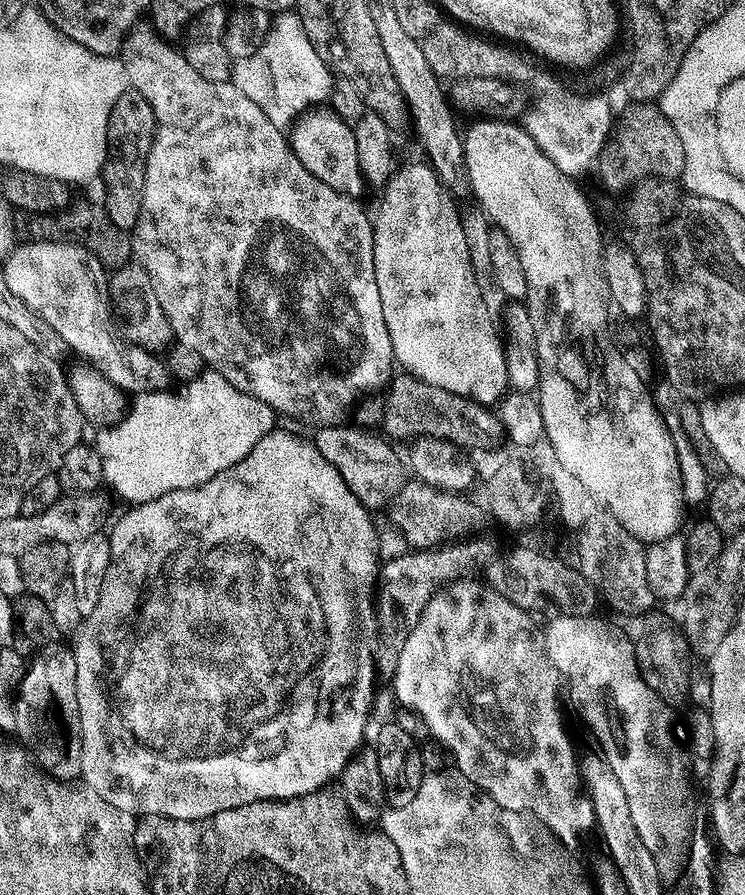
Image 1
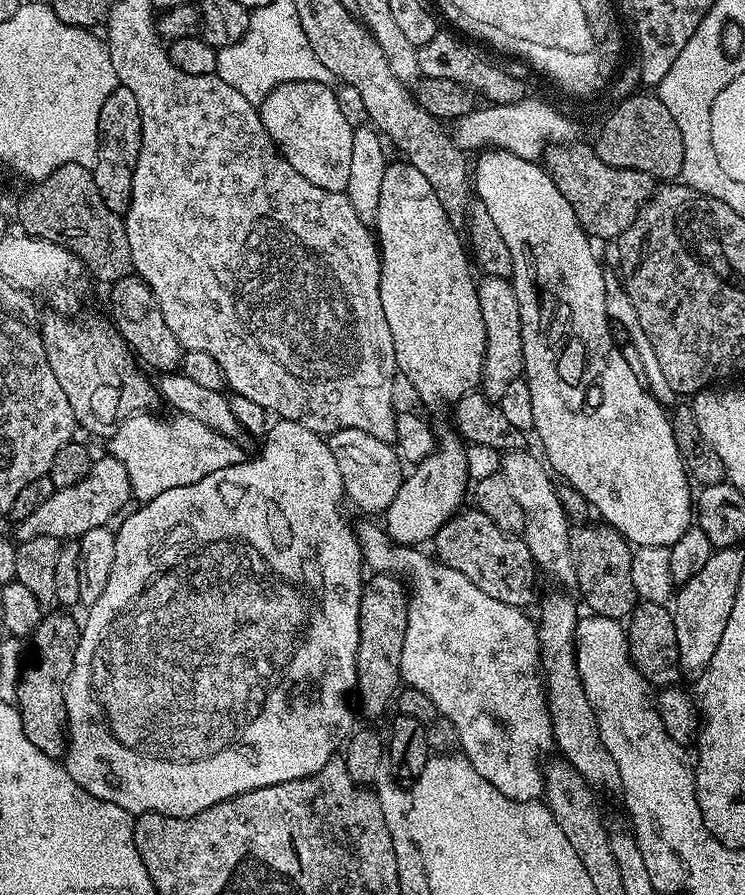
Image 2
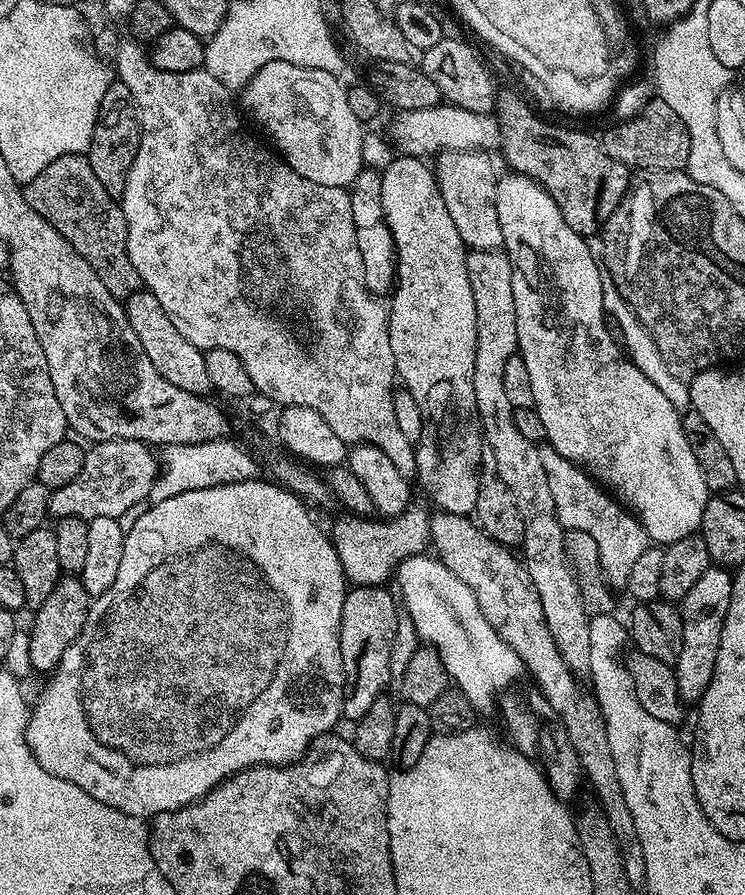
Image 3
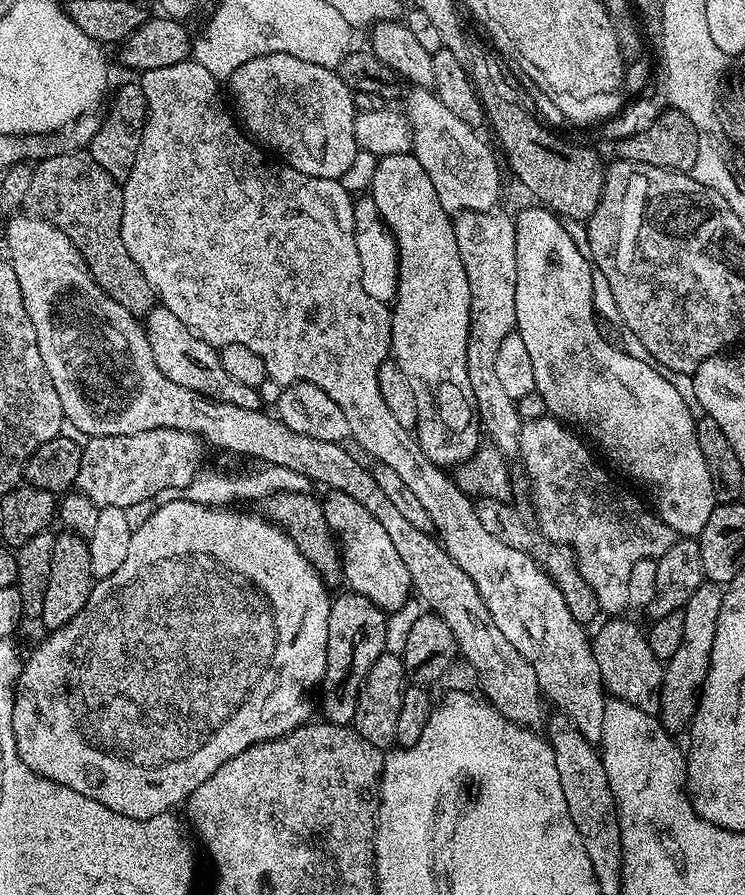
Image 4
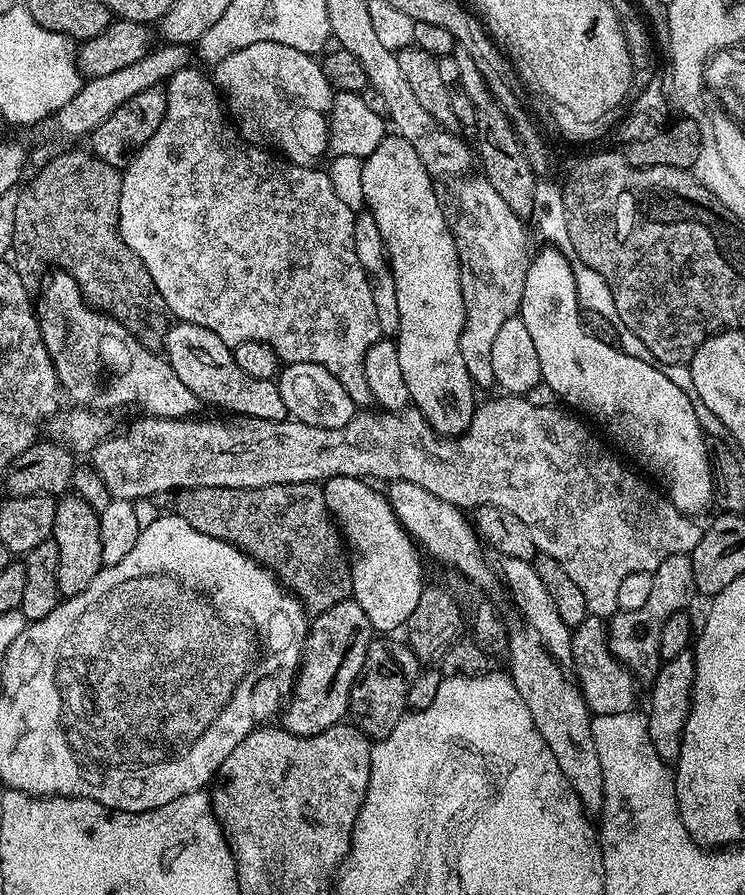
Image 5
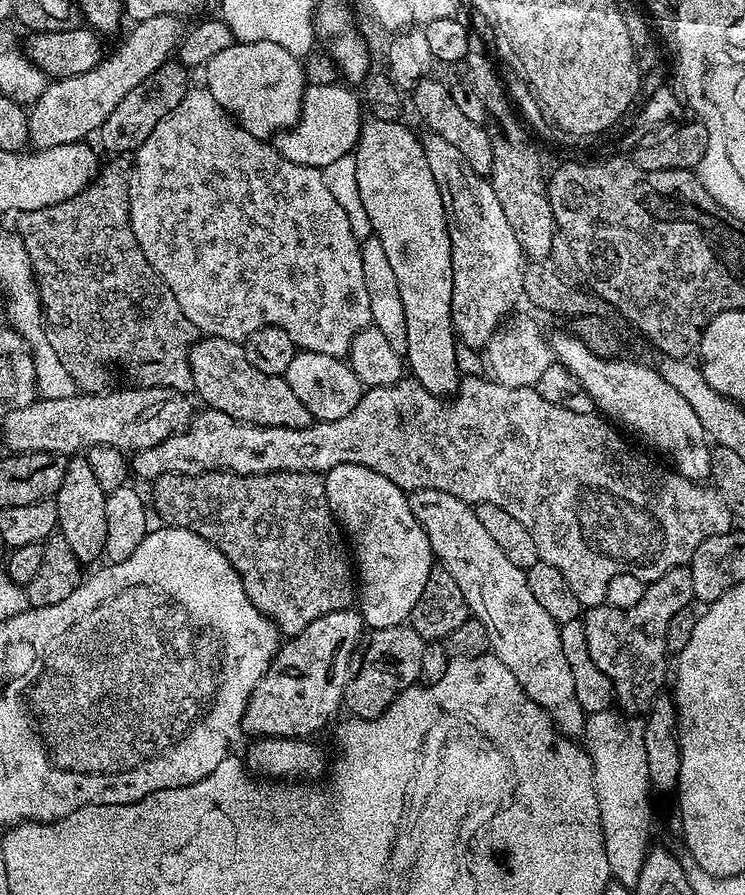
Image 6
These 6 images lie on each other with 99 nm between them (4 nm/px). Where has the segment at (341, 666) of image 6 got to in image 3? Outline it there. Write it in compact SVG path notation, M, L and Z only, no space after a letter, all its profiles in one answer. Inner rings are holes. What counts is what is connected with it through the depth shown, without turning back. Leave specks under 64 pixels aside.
M355 585L349 587L346 598L342 602L342 626L340 627L340 653L342 654L342 666L344 667L344 678L345 681L350 685L350 691L345 695L344 702L342 705L342 712L345 717L350 718L349 721L355 722L361 720L366 714L366 710L374 704L378 699L381 699L384 687L388 684L388 679L392 676L392 647L396 644L396 608L398 612L398 600L395 595L392 596L387 592L388 588L381 585Z

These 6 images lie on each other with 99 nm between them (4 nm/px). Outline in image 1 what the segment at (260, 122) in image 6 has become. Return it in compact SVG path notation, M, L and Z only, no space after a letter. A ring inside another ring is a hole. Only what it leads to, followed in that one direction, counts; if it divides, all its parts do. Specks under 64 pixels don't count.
M324 110L309 111L295 121L290 132L294 154L298 154L298 162L302 162L302 166L306 166L314 178L326 182L326 186L353 198L363 197L366 181L358 166L358 146L354 142L352 128L340 120L335 112L320 111Z

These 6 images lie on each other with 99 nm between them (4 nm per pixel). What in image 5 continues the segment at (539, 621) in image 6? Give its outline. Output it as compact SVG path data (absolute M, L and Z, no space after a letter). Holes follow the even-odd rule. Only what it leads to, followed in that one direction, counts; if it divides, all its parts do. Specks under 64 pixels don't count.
M394 480L387 485L387 488L386 497L389 506L393 508L398 522L412 540L421 549L426 548L430 555L442 563L457 568L466 579L476 583L473 585L484 586L480 584L488 580L488 564L484 561L485 549L469 517L455 504L430 494L430 490L422 490L422 486L414 486L414 482ZM523 630L507 637L506 657L508 656L507 675L512 677L518 694L522 694L522 702L530 709L530 718L534 718L534 726L538 726L538 734L550 746L554 758L558 758L558 766L562 766L562 774L572 784L584 811L588 814L599 813L604 806L604 783L602 782L602 762L598 762L598 746L594 746L592 733L593 715L586 702L580 696L580 689L573 681L564 677L559 663L553 660L544 650L535 632Z

